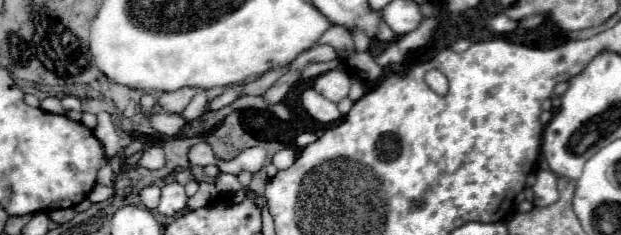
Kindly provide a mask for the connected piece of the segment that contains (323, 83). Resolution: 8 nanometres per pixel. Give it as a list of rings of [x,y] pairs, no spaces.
[[[330,70],[314,80],[314,90],[320,92],[330,102],[338,104],[350,92],[350,76],[342,70]]]

